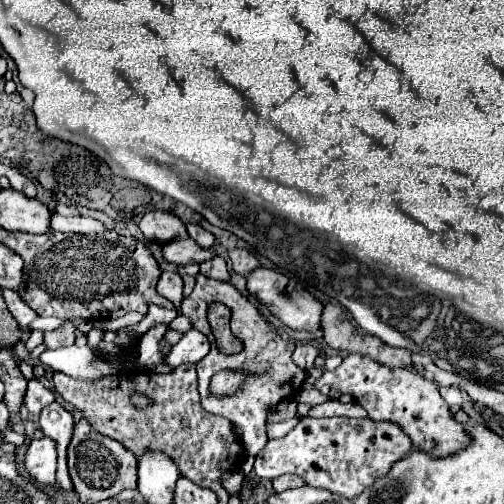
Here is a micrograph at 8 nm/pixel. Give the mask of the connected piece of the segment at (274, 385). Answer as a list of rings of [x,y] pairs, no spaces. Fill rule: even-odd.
[[[197,274],[197,284],[189,298],[181,302],[181,312],[193,320],[193,328],[204,333],[210,341],[210,352],[197,362],[197,380],[199,380],[199,394],[201,394],[201,406],[209,410],[215,416],[229,418],[233,424],[237,424],[243,430],[243,448],[247,454],[257,456],[269,439],[285,437],[294,427],[299,418],[289,418],[283,422],[277,422],[266,426],[267,408],[273,404],[279,404],[285,398],[291,398],[299,392],[305,380],[305,370],[293,364],[291,354],[295,350],[295,344],[291,340],[283,340],[277,332],[267,330],[267,320],[259,314],[259,310],[237,292],[237,288],[229,282],[219,282],[209,276]],[[211,302],[223,302],[231,310],[231,332],[243,340],[245,348],[237,356],[227,356],[217,350],[208,318],[208,306]],[[221,370],[233,370],[233,372],[247,372],[249,378],[245,378],[243,388],[237,390],[231,396],[215,396],[209,390],[209,382],[215,372]],[[271,390],[271,392],[269,392]]]

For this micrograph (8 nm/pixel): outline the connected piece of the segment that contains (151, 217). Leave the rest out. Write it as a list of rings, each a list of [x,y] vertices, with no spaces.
[[[165,210],[147,212],[141,218],[139,228],[145,234],[145,238],[149,238],[153,242],[161,242],[161,244],[177,240],[177,238],[187,238],[185,224],[175,214],[165,212]]]

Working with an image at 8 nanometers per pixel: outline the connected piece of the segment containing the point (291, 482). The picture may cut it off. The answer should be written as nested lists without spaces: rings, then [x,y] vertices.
[[[283,474],[283,476],[273,480],[275,492],[283,492],[287,488],[297,488],[297,486],[303,486],[303,484],[305,484],[305,480],[301,476],[297,476],[297,474]]]

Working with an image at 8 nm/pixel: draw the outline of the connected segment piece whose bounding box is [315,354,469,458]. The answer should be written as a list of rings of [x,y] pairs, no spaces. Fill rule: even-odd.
[[[349,354],[343,358],[339,368],[325,372],[315,386],[321,388],[323,384],[329,384],[343,394],[351,394],[355,402],[369,412],[371,420],[387,420],[401,426],[401,430],[411,438],[413,446],[419,446],[421,450],[427,450],[439,458],[453,454],[469,444],[469,436],[463,424],[453,420],[449,406],[441,398],[437,386],[411,370],[389,368],[367,356]]]

